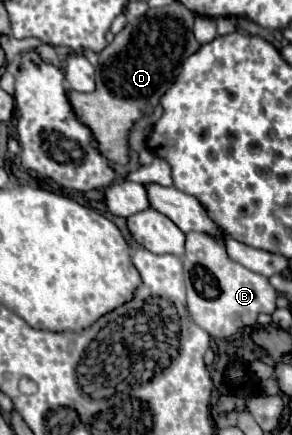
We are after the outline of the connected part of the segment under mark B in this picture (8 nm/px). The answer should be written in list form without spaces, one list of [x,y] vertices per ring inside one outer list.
[[[204,233],[186,235],[184,281],[188,293],[188,313],[214,339],[232,339],[246,327],[254,327],[260,313],[272,315],[276,309],[276,289],[268,277],[248,271],[244,265],[232,261],[226,247]]]

